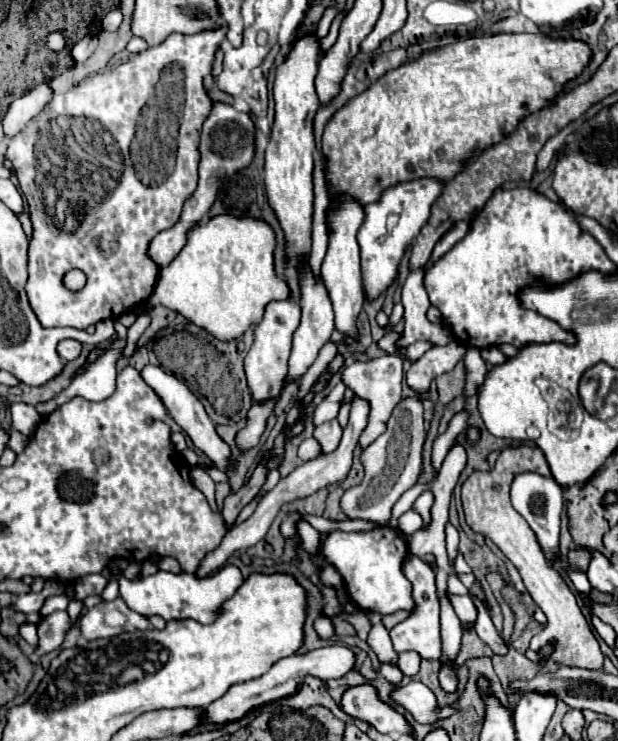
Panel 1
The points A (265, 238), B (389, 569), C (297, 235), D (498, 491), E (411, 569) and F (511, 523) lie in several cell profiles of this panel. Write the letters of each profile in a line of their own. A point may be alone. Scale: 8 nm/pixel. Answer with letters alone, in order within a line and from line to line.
A
B
C
D F
E

